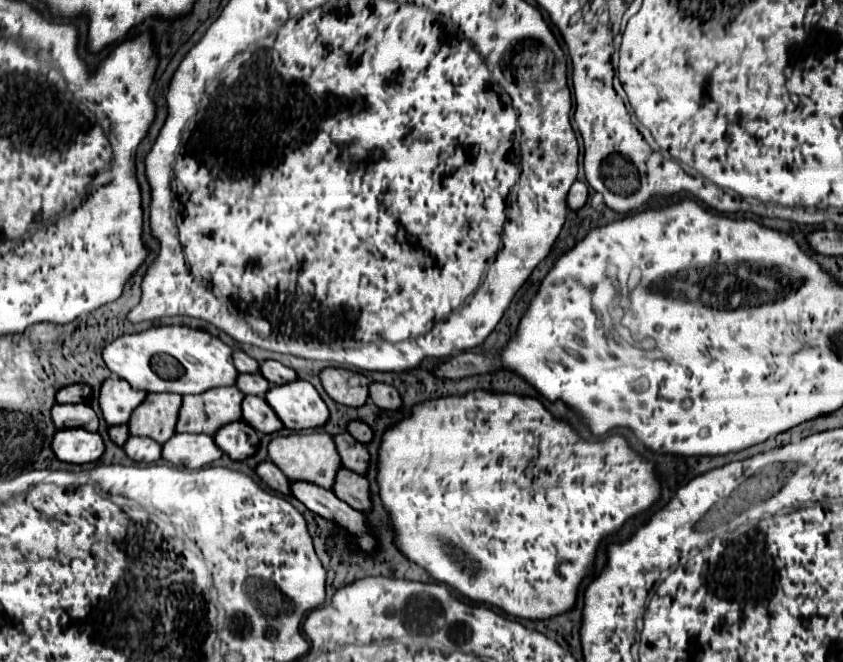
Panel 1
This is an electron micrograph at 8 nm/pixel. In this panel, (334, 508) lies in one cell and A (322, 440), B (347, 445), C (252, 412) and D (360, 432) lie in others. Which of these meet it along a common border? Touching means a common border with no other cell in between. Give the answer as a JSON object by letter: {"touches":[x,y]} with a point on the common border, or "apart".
{"A":{"touches":[312,483]},"B":"apart","C":"apart","D":"apart"}

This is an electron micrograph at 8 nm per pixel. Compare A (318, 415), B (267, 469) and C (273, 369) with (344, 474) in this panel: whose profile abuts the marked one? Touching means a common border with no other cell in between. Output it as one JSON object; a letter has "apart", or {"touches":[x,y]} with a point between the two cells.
{"A":"apart","B":"apart","C":"apart"}

